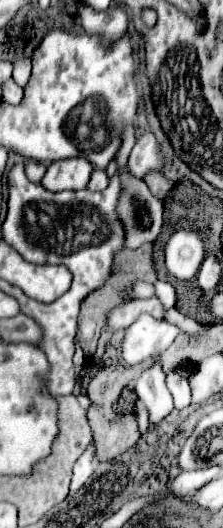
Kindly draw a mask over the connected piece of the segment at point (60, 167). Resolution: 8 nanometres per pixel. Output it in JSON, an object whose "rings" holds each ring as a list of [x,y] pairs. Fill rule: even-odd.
{"rings":[[[83,157],[53,161],[47,167],[47,173],[43,175],[41,185],[49,191],[85,189],[89,183],[91,171],[93,171],[93,165],[89,165],[89,161],[85,161]]]}

